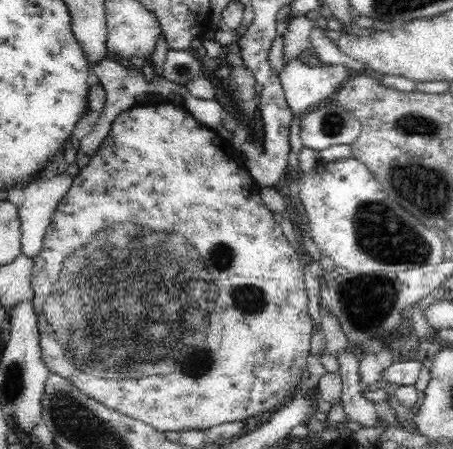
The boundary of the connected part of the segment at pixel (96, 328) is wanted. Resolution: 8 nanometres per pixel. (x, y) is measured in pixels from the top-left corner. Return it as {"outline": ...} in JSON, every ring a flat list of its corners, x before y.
{"outline":[[170,102,134,106,114,119,106,142,102,142,102,148,96,152,90,166,80,170,70,191,58,204,42,248,33,258,31,290,34,297,31,301,38,319,40,354,51,373,70,381,86,397,124,416,150,424,160,433,204,431,224,422,241,422,274,411,287,400,303,379,314,328,308,315,304,255,290,246,281,226,276,224,275,216,264,206,260,198,261,187,251,178,242,157,218,132,206,128,184,108]]}

